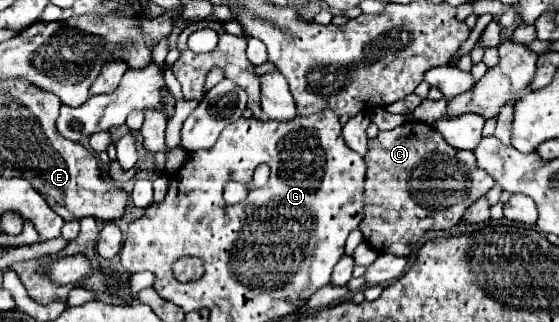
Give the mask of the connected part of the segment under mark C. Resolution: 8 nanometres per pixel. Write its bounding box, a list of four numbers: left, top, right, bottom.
[358,120,494,256]

